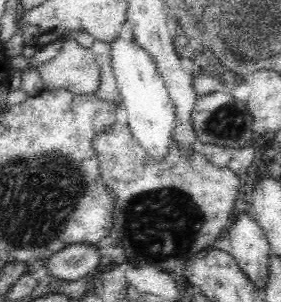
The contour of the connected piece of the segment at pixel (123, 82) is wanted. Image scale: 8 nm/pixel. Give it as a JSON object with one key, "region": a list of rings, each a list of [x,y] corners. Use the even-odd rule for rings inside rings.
{"region":[[[118,35],[108,44],[111,45],[112,72],[116,76],[122,107],[127,113],[126,123],[134,139],[150,157],[156,160],[164,159],[172,145],[175,105],[162,76],[158,73],[154,60],[133,39],[124,40]]]}

